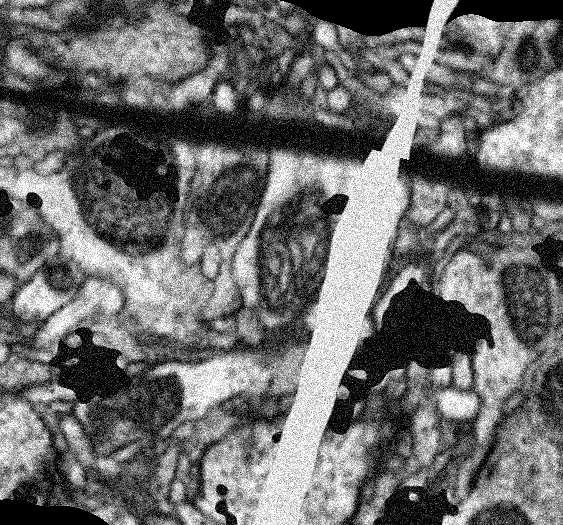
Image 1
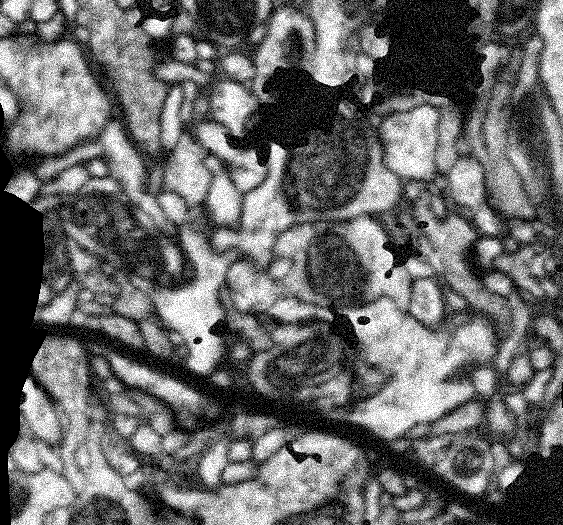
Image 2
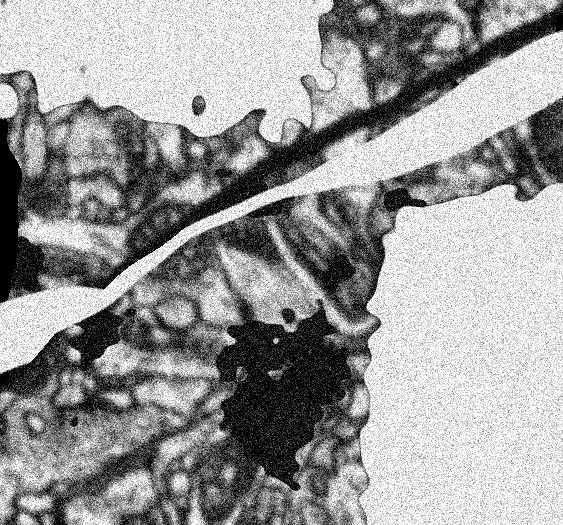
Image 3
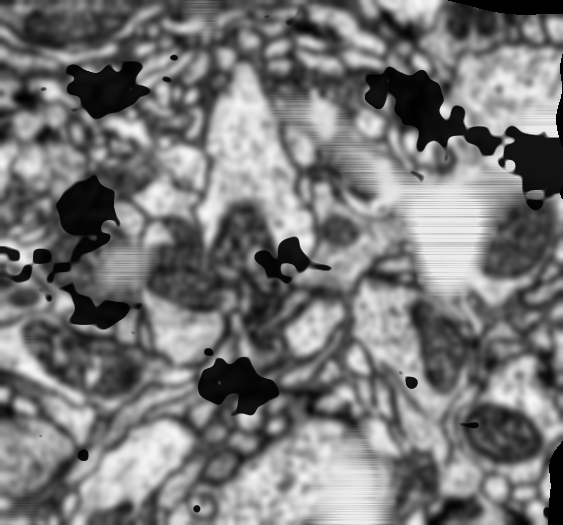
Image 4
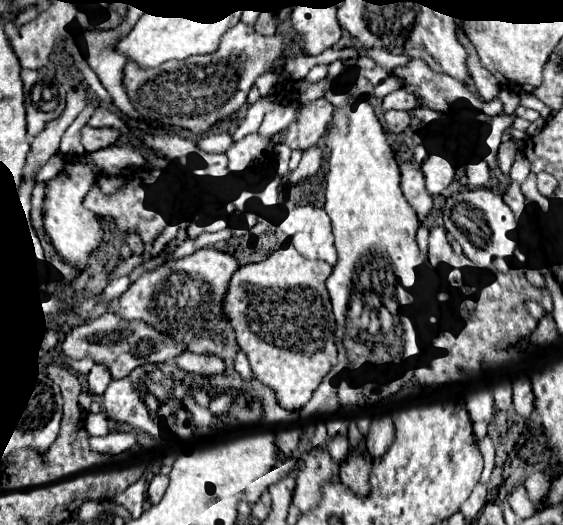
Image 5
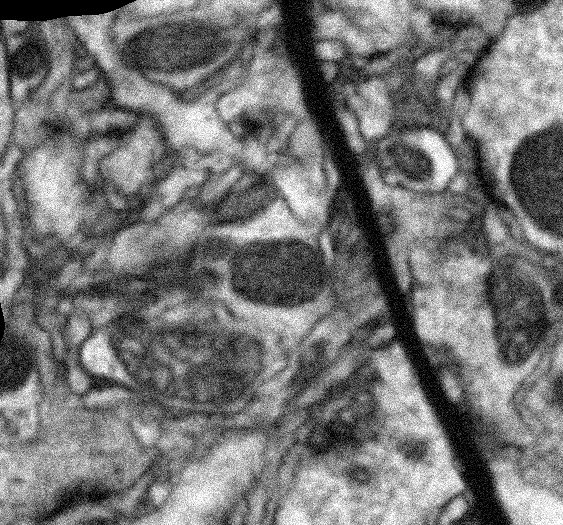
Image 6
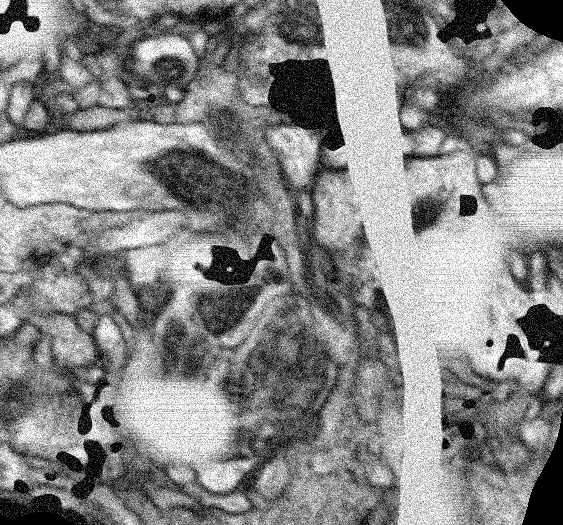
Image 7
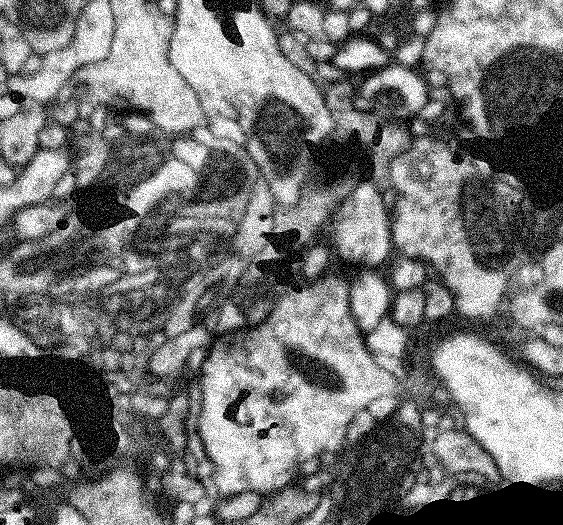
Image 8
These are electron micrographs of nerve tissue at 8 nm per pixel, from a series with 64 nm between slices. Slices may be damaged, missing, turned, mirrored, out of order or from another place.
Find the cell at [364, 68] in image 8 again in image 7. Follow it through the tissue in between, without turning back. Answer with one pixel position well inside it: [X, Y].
[110, 63]

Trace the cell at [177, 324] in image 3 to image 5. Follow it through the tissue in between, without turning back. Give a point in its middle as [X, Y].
[194, 365]

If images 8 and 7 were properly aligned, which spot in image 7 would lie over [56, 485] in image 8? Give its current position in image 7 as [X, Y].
[387, 512]

